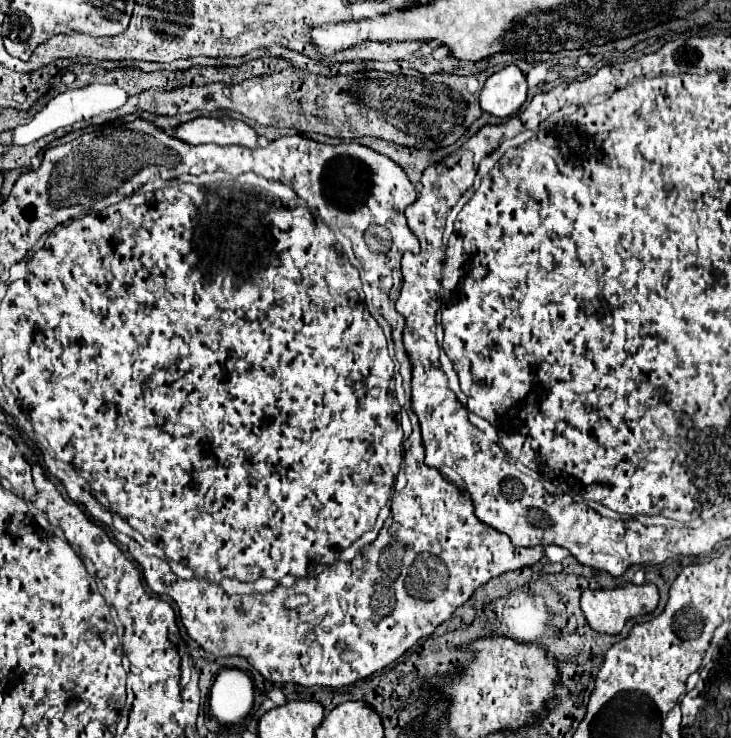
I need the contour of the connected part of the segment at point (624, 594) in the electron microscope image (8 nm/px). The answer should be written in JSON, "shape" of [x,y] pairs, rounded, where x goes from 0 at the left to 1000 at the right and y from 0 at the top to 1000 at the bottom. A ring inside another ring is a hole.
{"shape":[[[884,789],[878,794],[870,791],[856,791],[845,794],[837,799],[799,799],[793,810],[793,824],[799,829],[802,843],[807,846],[810,854],[826,856],[826,859],[845,859],[854,851],[854,843],[867,835],[881,835],[892,829],[900,821],[900,797],[892,789]]]}

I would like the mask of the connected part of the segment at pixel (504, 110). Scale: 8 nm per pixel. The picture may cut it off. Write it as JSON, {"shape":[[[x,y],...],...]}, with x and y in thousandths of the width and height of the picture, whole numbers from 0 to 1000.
{"shape":[[[698,87],[665,108],[657,125],[657,144],[659,149],[689,160],[720,138],[720,127],[722,111],[717,98],[706,87]]]}

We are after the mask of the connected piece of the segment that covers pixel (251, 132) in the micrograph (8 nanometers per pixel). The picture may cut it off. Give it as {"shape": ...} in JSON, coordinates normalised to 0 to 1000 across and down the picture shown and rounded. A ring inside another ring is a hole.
{"shape":[[[268,160],[252,165],[241,176],[241,187],[257,195],[328,195],[337,201],[353,198],[353,182],[345,171],[317,160]]]}

